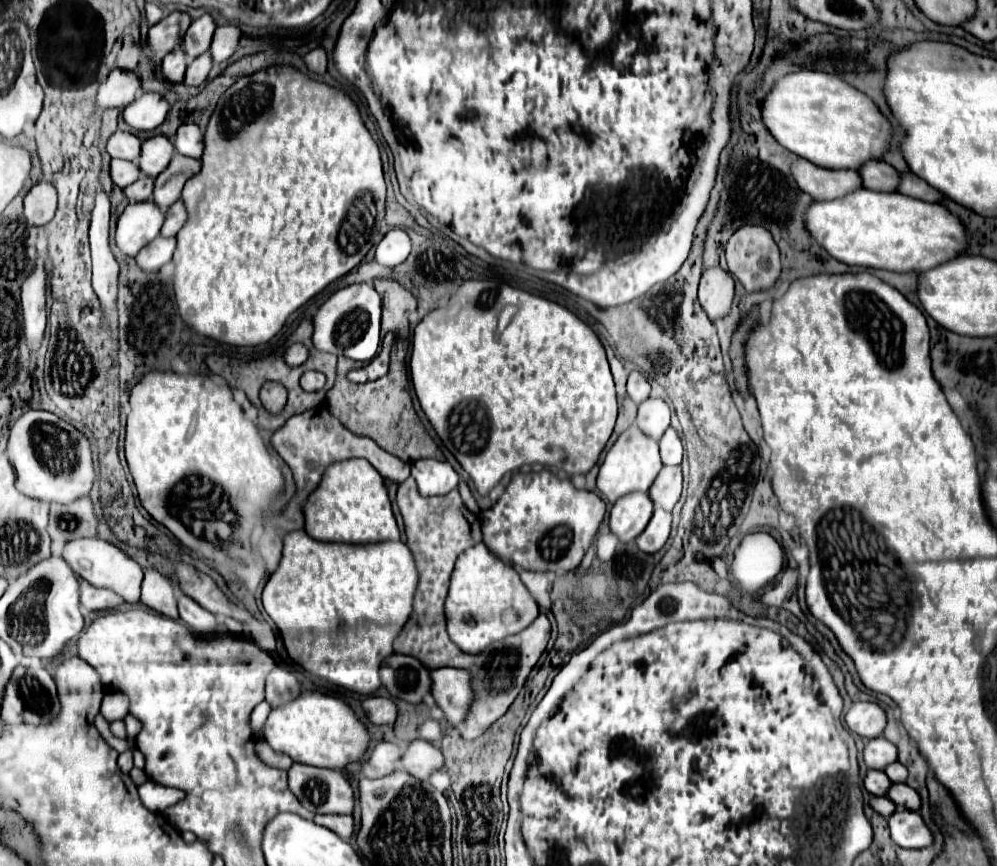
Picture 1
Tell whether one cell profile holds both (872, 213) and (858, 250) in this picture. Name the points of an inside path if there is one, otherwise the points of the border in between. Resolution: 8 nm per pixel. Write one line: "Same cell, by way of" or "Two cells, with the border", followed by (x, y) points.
Same cell, by way of (884, 216), (877, 234)

